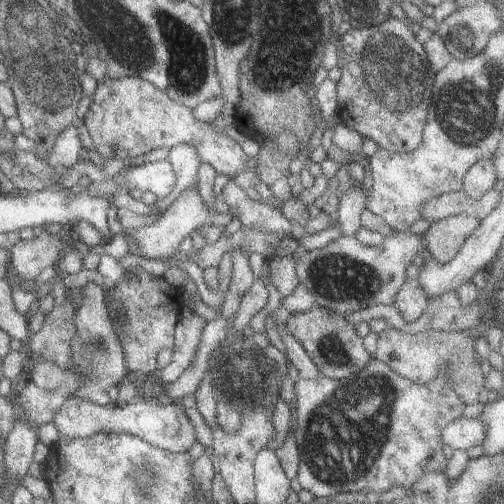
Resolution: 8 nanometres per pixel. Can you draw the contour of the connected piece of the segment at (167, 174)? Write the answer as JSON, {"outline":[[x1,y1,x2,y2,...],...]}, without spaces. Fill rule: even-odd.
{"outline":[[165,159,141,166,122,168,117,176,112,177,112,180,130,194,139,195,152,192,157,197,162,197,172,190,176,176,168,160]]}

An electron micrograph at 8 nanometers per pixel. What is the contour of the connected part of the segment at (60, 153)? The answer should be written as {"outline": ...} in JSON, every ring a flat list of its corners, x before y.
{"outline":[[75,124,68,126,54,140,52,152,48,152,48,162,52,167,63,166,70,170,79,161,82,150,82,142,77,126]]}

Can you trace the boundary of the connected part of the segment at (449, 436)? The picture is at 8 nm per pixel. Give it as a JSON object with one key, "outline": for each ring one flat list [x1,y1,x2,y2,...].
{"outline":[[458,418,448,424,440,434,442,444,468,451,474,446,482,445,486,438,486,426,478,419]]}

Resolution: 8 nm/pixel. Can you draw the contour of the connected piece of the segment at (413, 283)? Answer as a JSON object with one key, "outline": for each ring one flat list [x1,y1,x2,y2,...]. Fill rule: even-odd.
{"outline":[[407,278,396,294,393,304,406,322,414,322,426,310,429,299,426,292,424,292,424,288,420,286,418,278]]}

